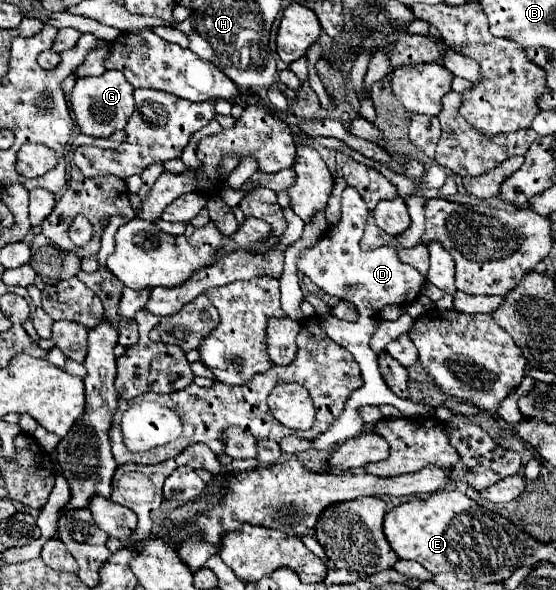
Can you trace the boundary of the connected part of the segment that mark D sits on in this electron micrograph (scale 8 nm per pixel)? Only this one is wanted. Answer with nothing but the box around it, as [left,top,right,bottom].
[298,188,434,450]

